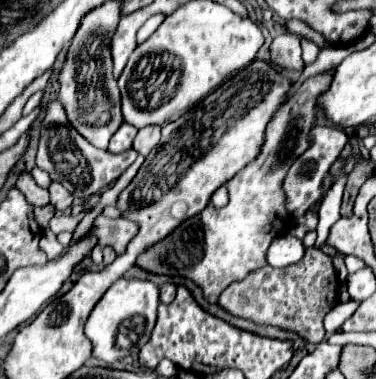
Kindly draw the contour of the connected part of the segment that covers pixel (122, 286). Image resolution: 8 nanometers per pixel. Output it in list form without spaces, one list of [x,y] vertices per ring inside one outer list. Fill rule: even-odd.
[[[118,279],[112,287],[108,287],[84,327],[84,335],[92,341],[92,357],[104,363],[114,363],[128,355],[136,355],[148,341],[156,323],[158,291],[160,289],[154,283],[142,279]]]

